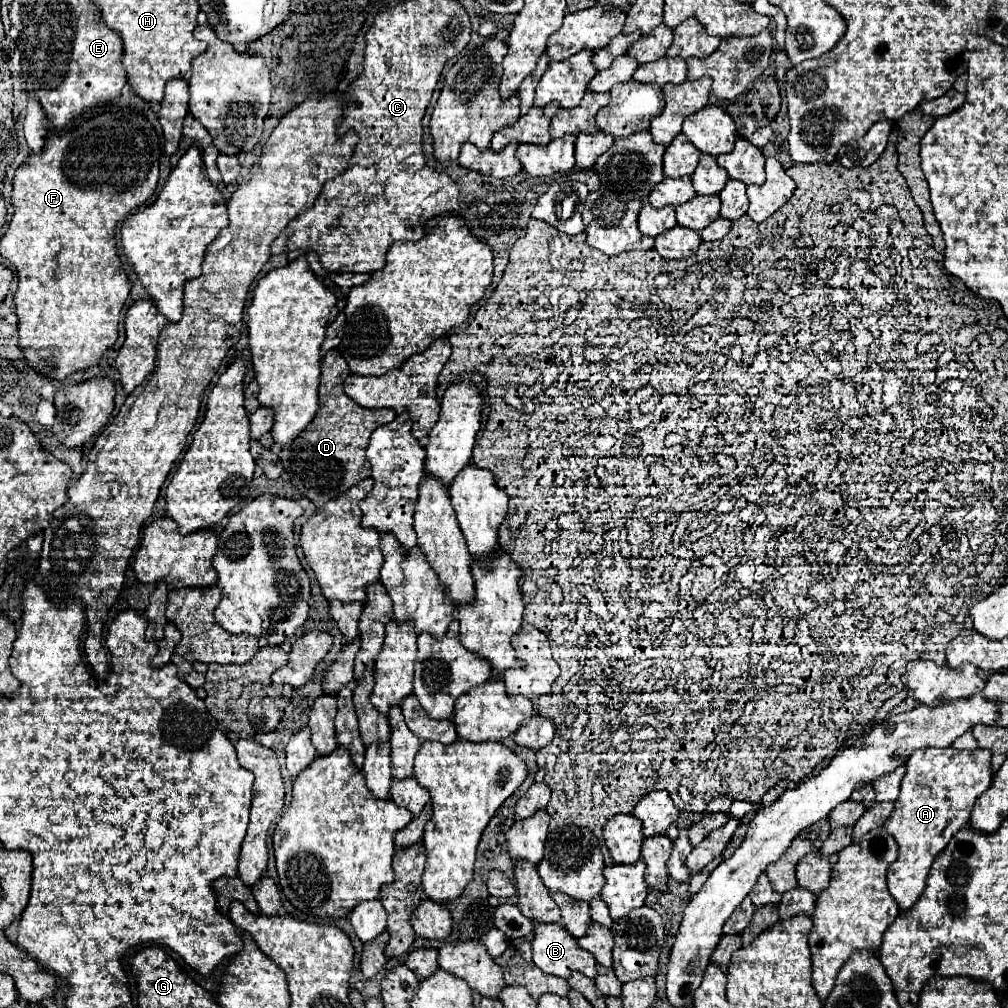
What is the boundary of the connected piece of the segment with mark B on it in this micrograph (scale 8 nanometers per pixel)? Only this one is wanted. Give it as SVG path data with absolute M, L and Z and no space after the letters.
M535 924L533 962L545 972L569 980L571 972L581 972L587 978L597 976L593 954L583 950L577 940L561 924Z

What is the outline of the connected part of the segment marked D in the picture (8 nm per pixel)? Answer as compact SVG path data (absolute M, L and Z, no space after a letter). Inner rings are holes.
M327 352L321 360L321 384L319 384L319 412L313 422L301 432L301 436L279 452L283 468L291 484L307 496L317 508L325 502L345 494L351 486L371 476L371 464L365 456L365 448L373 430L389 424L397 414L391 408L361 408L349 396L343 394L343 382L349 376L347 362L337 352Z

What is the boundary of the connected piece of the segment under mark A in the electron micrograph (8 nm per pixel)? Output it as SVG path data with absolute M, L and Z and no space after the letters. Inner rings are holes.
M921 748L907 760L907 772L901 780L901 794L895 810L885 822L885 830L899 846L897 860L887 870L887 886L901 912L909 908L923 894L931 864L949 844L949 840L969 822L975 800L991 786L991 754L989 750L957 750L949 748Z

